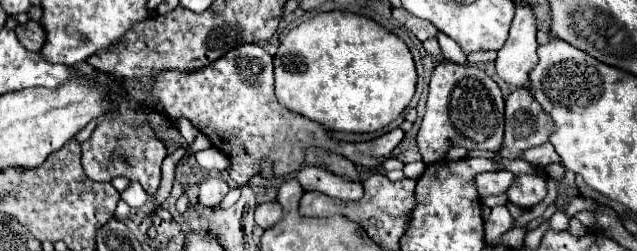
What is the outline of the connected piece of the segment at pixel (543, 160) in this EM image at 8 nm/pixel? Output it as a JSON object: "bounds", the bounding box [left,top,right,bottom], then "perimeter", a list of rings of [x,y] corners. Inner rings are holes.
{"bounds":[520,142,561,167],"perimeter":[[[550,142],[527,149],[520,156],[520,159],[542,167],[546,167],[551,163],[561,163],[560,156],[556,153],[554,146]]]}

